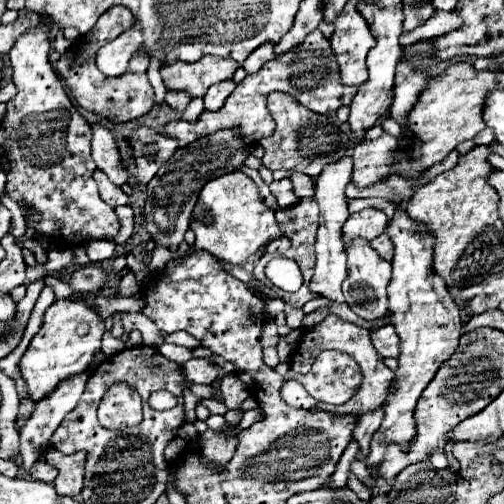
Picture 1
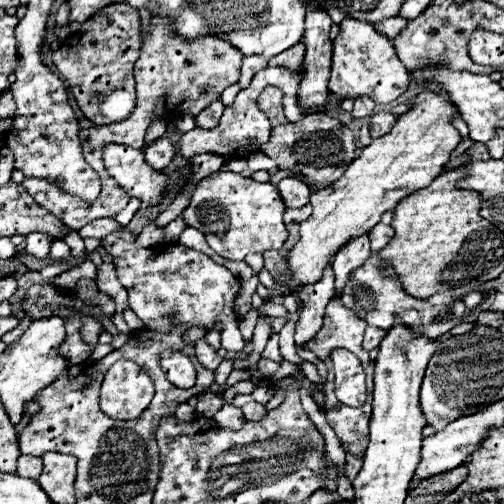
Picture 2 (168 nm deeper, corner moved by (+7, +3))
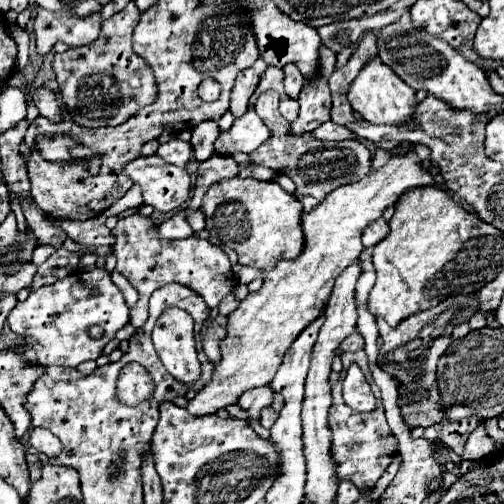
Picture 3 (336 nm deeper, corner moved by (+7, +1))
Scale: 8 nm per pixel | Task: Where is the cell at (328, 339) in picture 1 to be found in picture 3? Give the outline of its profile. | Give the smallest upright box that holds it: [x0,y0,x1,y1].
[330,352,398,490]

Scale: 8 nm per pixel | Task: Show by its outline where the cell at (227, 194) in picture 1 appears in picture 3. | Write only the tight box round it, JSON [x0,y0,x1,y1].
[200,178,304,270]

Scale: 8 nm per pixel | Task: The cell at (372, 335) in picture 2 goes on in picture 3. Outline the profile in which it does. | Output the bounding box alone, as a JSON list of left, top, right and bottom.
[336,334,364,354]

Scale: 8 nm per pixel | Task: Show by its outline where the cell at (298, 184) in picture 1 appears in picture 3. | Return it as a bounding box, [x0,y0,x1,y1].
[188,142,434,414]

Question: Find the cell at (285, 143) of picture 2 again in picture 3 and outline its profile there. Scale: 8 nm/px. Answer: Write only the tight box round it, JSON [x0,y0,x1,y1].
[250,92,372,200]

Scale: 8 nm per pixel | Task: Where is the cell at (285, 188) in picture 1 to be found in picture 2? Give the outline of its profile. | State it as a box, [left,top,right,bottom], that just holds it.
[278,176,312,208]

